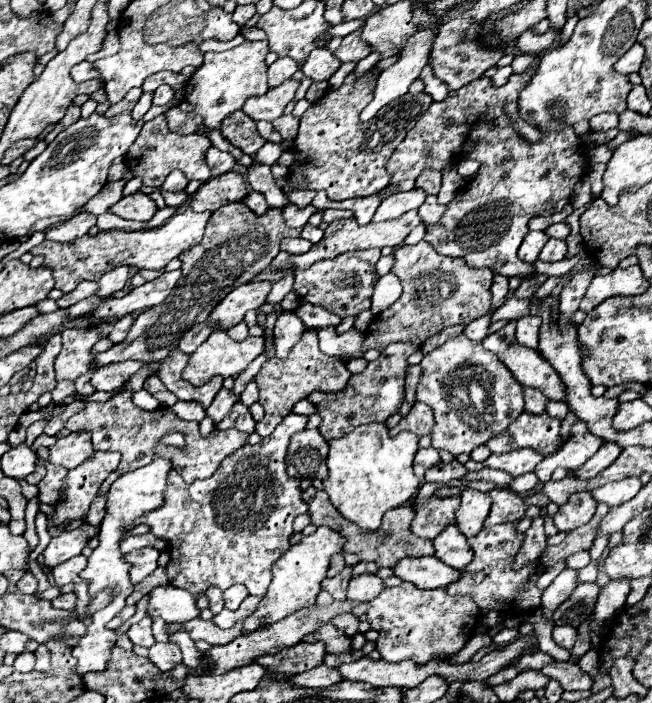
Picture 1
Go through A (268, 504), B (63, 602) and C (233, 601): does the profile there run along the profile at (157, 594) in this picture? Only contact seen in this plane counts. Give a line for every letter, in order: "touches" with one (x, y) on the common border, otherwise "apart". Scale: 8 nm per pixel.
A: touches (184, 590)
B: apart
C: apart

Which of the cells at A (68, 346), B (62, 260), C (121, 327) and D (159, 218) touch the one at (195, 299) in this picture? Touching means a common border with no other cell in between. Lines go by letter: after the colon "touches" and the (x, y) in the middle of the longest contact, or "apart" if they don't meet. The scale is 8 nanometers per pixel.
A: touches (87, 370)
B: touches (200, 237)
C: touches (127, 333)
D: apart

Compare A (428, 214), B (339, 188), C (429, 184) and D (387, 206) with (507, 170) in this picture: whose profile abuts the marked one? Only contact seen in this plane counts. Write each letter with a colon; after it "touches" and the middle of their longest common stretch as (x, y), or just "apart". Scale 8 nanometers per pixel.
A: touches (439, 218)
B: touches (399, 144)
C: touches (422, 171)
D: touches (403, 190)

